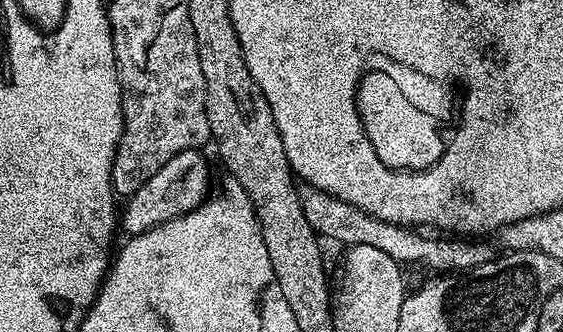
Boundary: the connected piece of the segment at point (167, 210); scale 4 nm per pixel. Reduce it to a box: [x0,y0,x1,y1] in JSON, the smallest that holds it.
[119,148,210,235]

